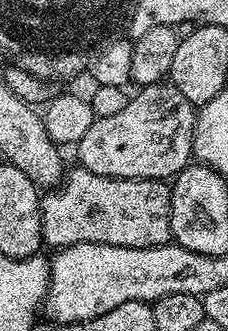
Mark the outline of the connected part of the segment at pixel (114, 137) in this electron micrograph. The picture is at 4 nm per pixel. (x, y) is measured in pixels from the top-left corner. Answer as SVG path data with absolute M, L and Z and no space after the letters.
M169 81L154 83L130 95L128 105L113 117L95 118L92 129L76 144L77 162L92 173L113 179L173 180L191 162L194 153L196 107Z

